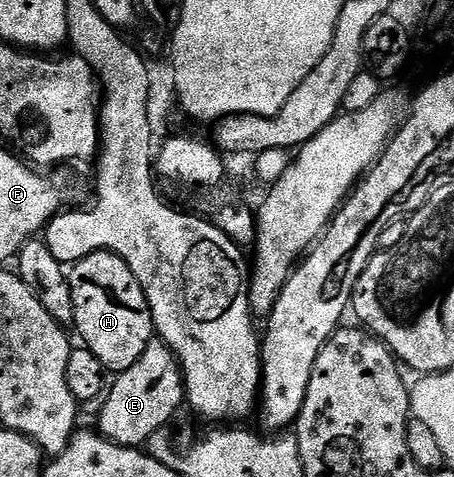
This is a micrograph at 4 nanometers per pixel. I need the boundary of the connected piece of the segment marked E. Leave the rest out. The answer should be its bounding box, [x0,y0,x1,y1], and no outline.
[97,339,185,446]

